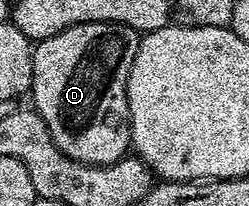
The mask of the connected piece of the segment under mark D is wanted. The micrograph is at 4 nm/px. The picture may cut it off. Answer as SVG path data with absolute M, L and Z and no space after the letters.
M74 24L58 36L39 39L32 52L31 105L46 120L54 144L87 166L109 166L129 153L130 64L142 35L126 24Z

